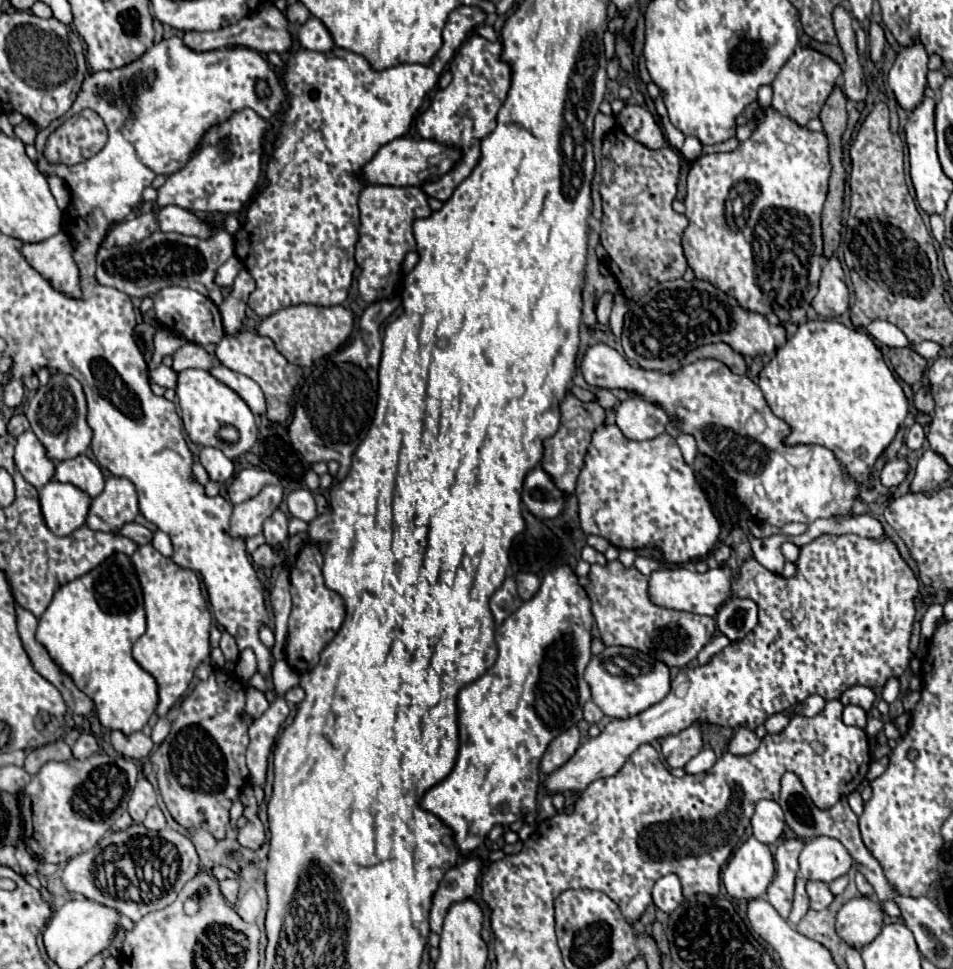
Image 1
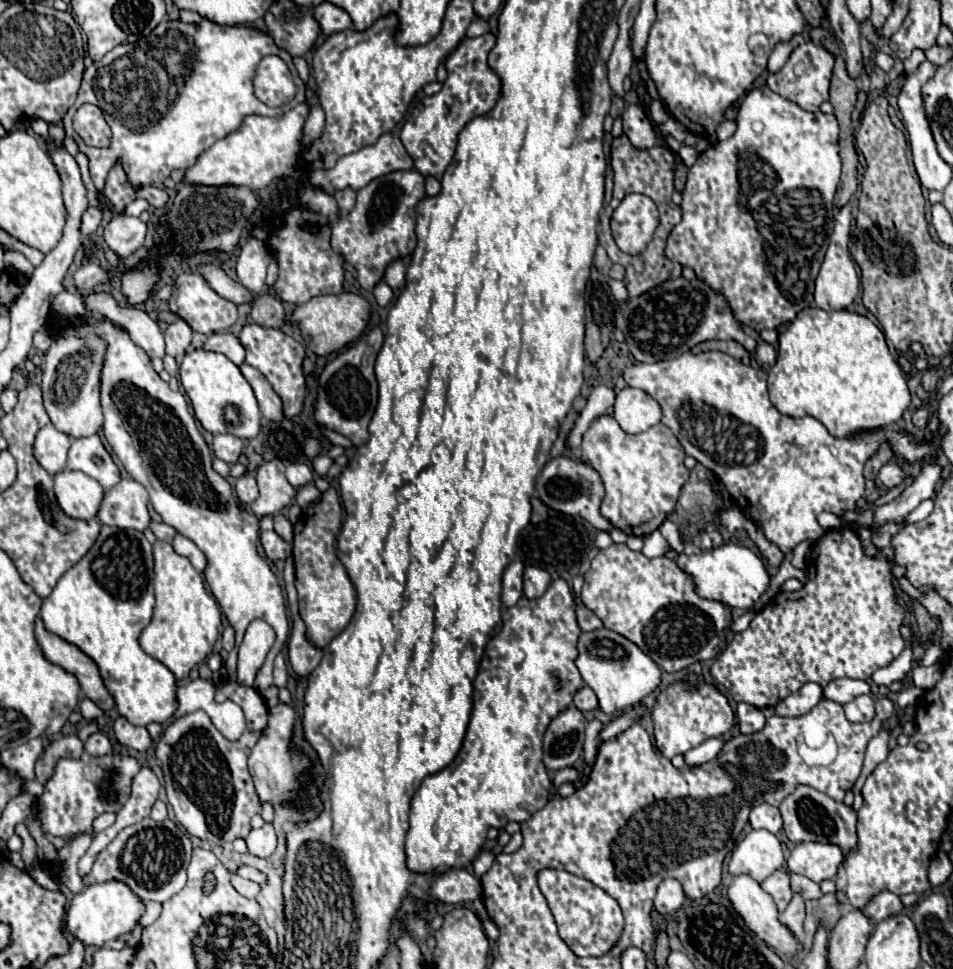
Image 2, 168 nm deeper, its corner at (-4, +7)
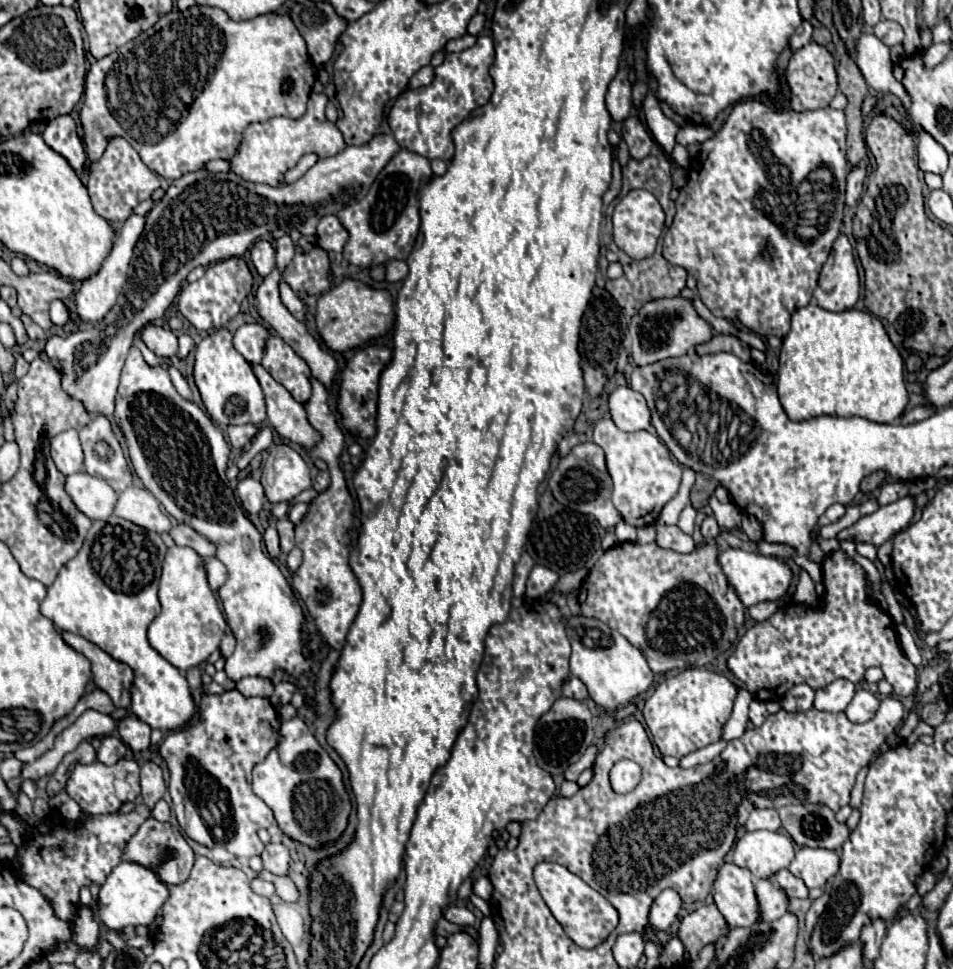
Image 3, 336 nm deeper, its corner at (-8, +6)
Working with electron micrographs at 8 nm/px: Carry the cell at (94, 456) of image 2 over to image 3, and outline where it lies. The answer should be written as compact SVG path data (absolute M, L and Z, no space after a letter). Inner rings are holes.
M94 417L80 431L80 443L84 449L86 473L106 479L114 491L122 491L132 485L132 473L126 457L106 417Z

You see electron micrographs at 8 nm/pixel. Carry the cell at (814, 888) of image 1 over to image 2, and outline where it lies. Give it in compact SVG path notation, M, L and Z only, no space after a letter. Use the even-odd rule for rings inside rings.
M788 874L790 876L790 888L792 888L792 892L796 892L796 894L800 894L802 898L820 898L822 896L822 892L820 892L820 886L816 884L816 882L812 882L810 878L804 878L804 876L800 876L800 874Z

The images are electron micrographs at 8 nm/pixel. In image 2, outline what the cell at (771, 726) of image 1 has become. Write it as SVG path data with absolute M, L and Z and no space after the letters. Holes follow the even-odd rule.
M806 682L796 694L784 698L784 702L776 704L776 714L780 716L802 716L810 712L822 698L822 688L814 682Z

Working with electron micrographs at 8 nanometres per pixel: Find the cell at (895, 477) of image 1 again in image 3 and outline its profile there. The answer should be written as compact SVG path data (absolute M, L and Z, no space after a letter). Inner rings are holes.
M888 481L882 485L880 489L880 495L878 495L878 503L880 505L886 505L886 503L892 503L896 499L902 499L904 495L908 495L908 487L904 481Z

